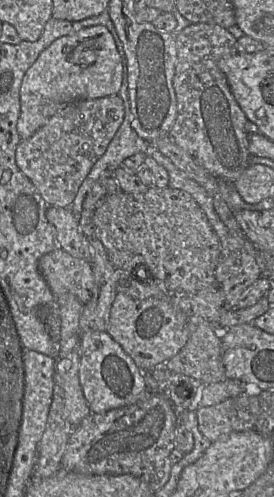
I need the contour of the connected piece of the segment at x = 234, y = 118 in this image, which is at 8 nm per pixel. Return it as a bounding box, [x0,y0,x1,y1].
[169,23,251,183]

